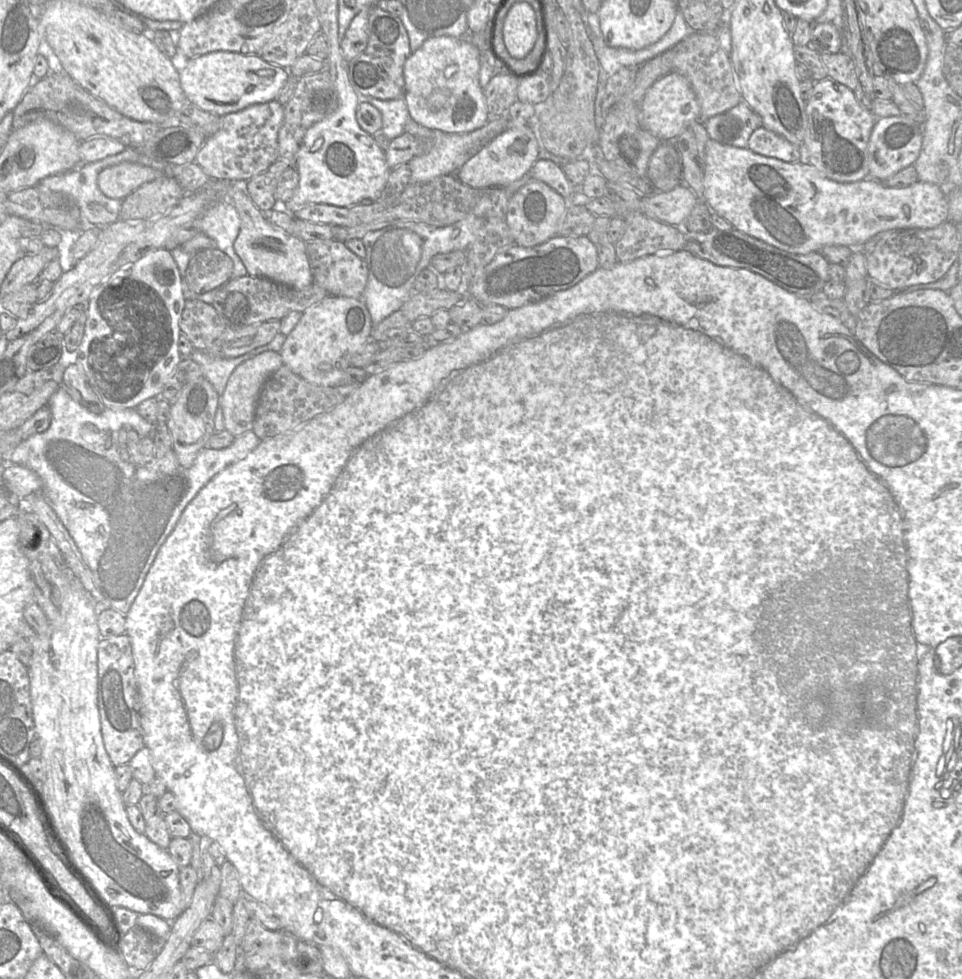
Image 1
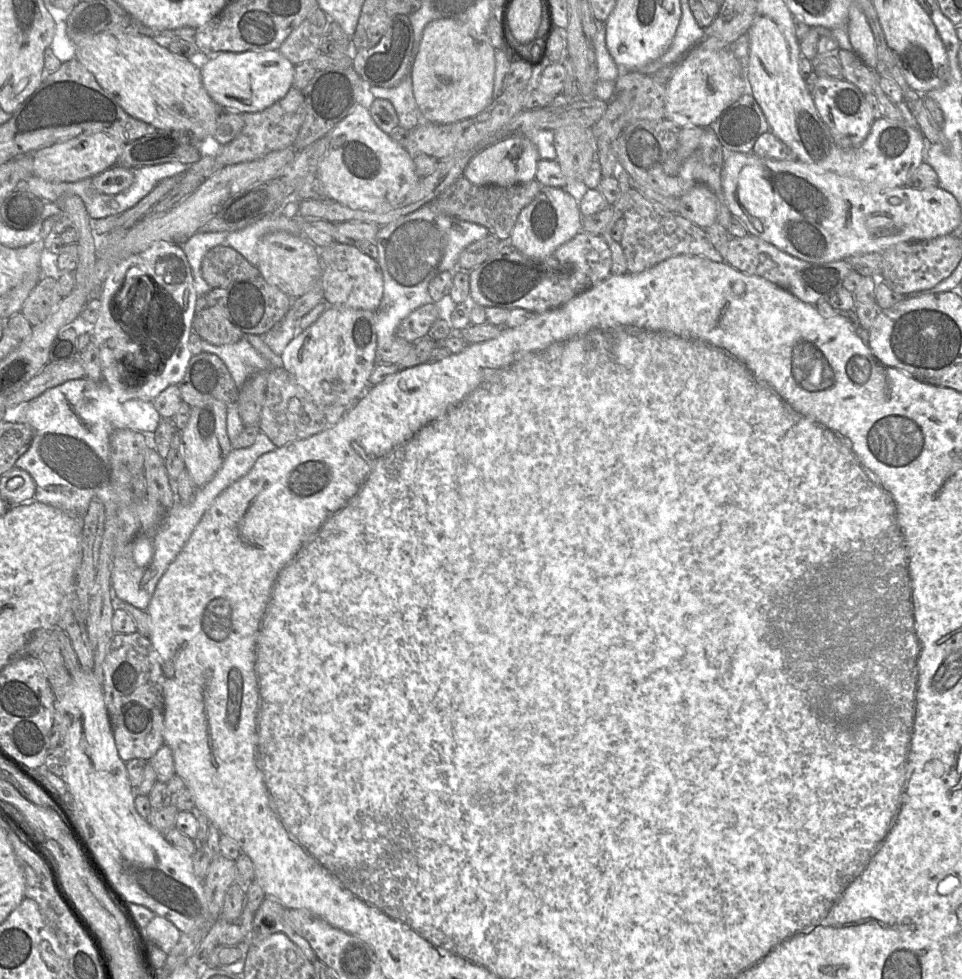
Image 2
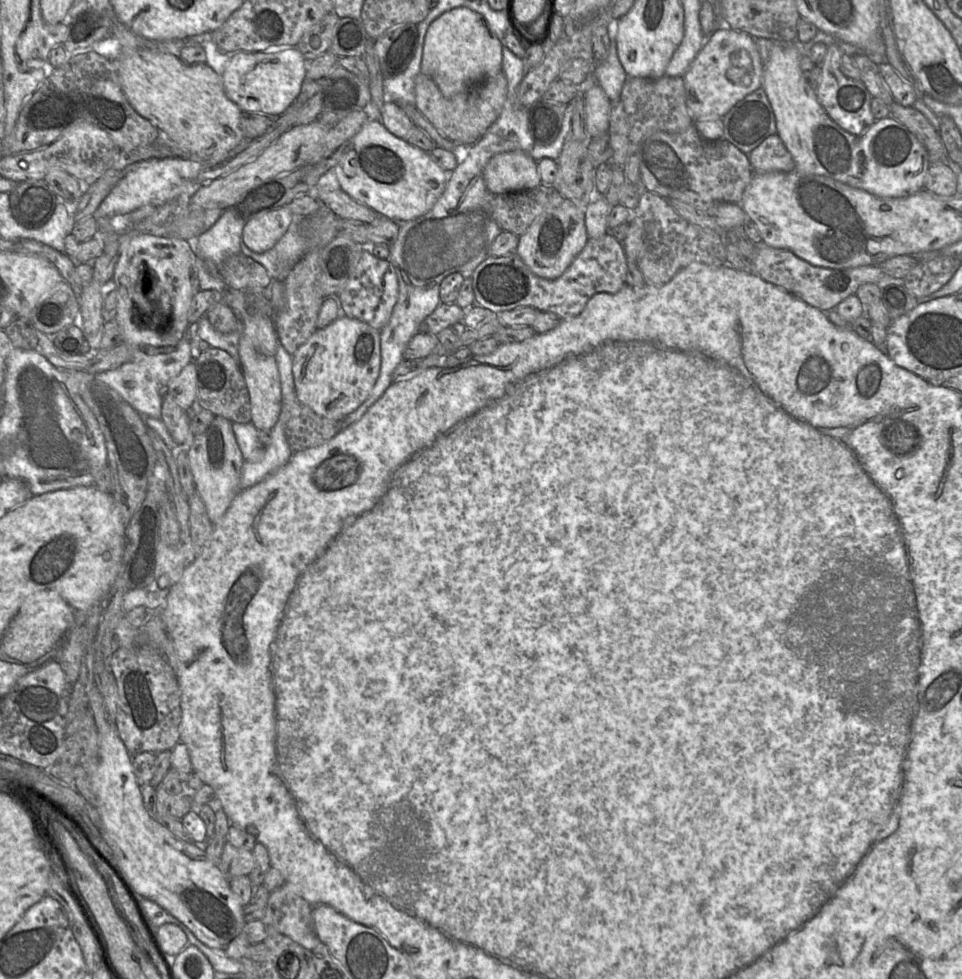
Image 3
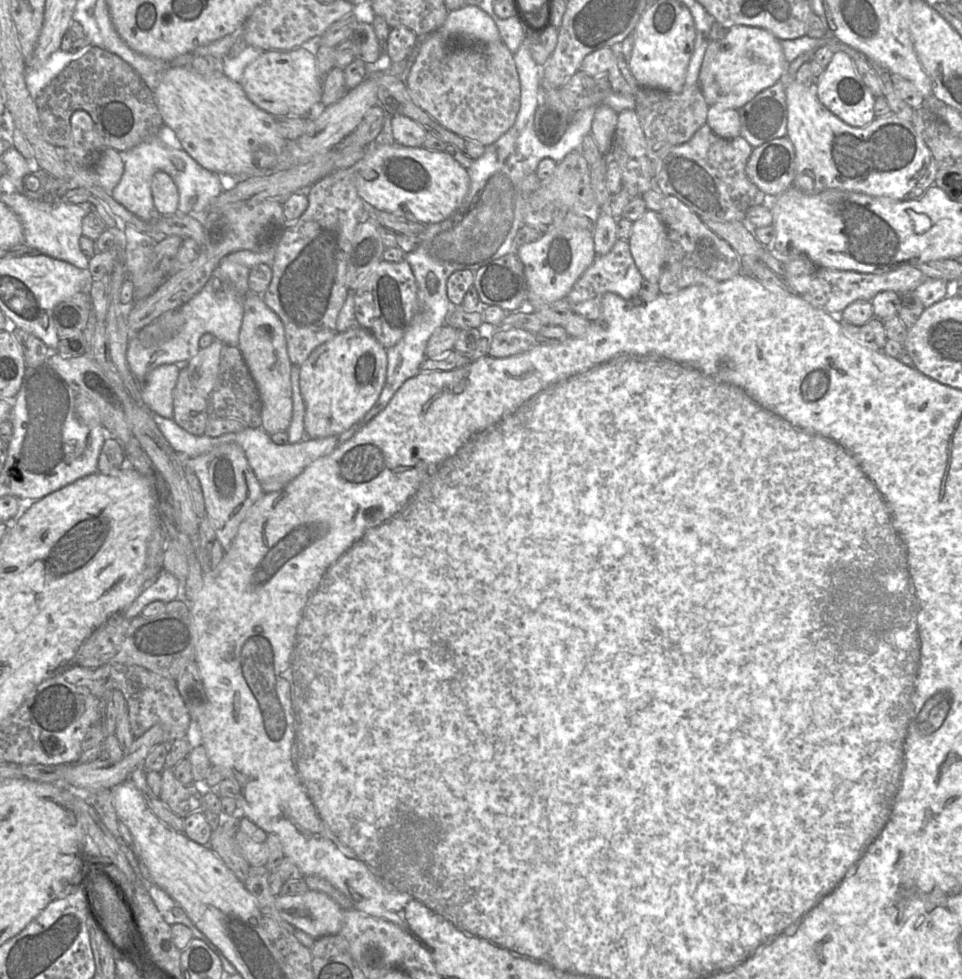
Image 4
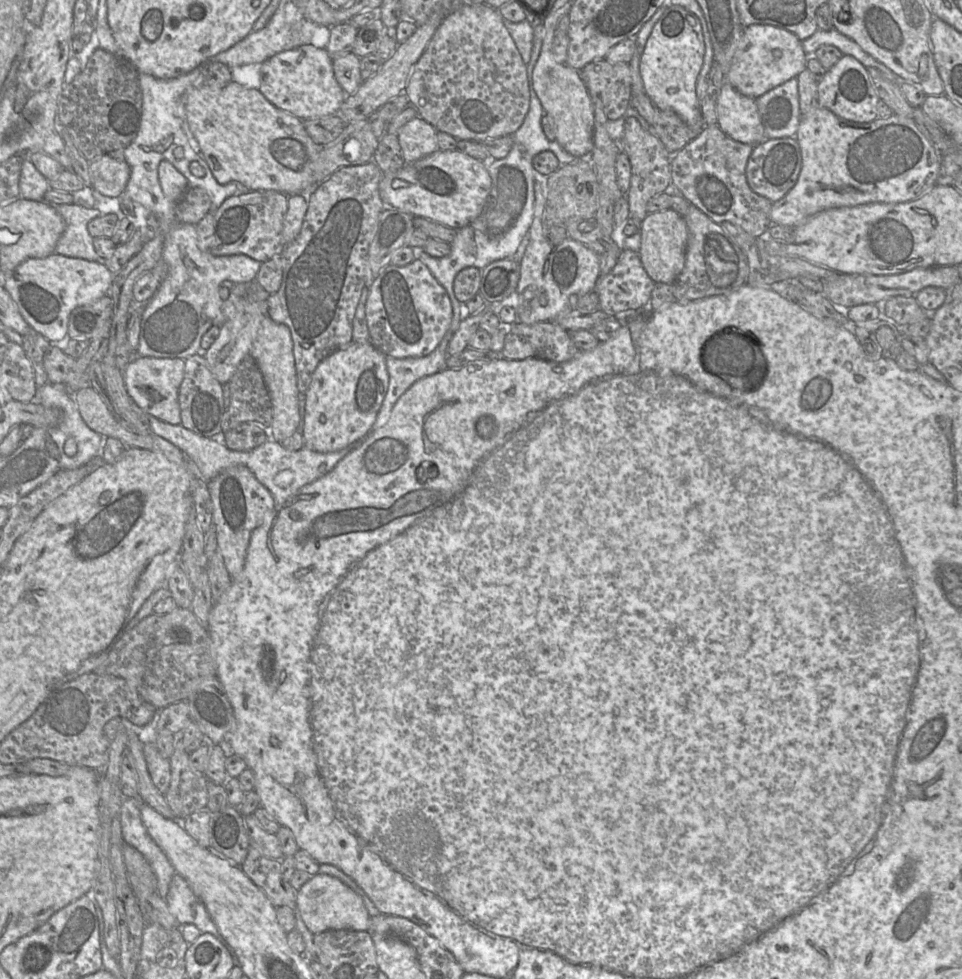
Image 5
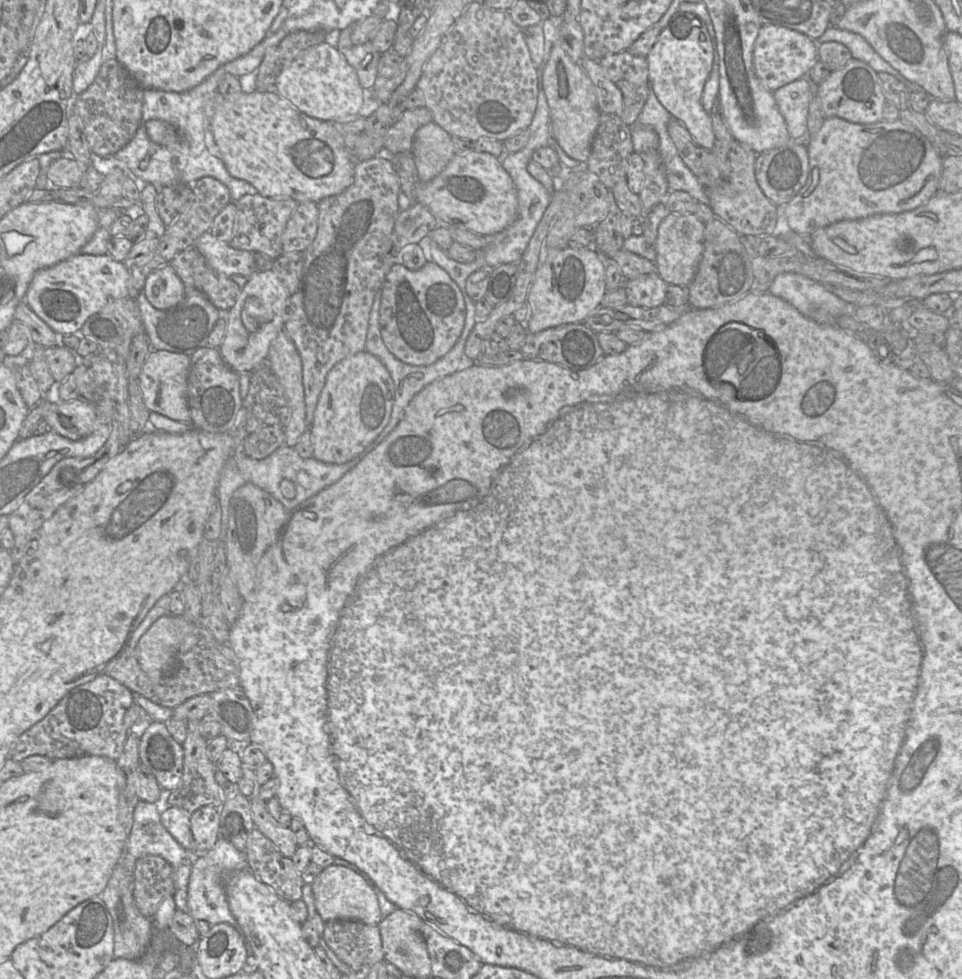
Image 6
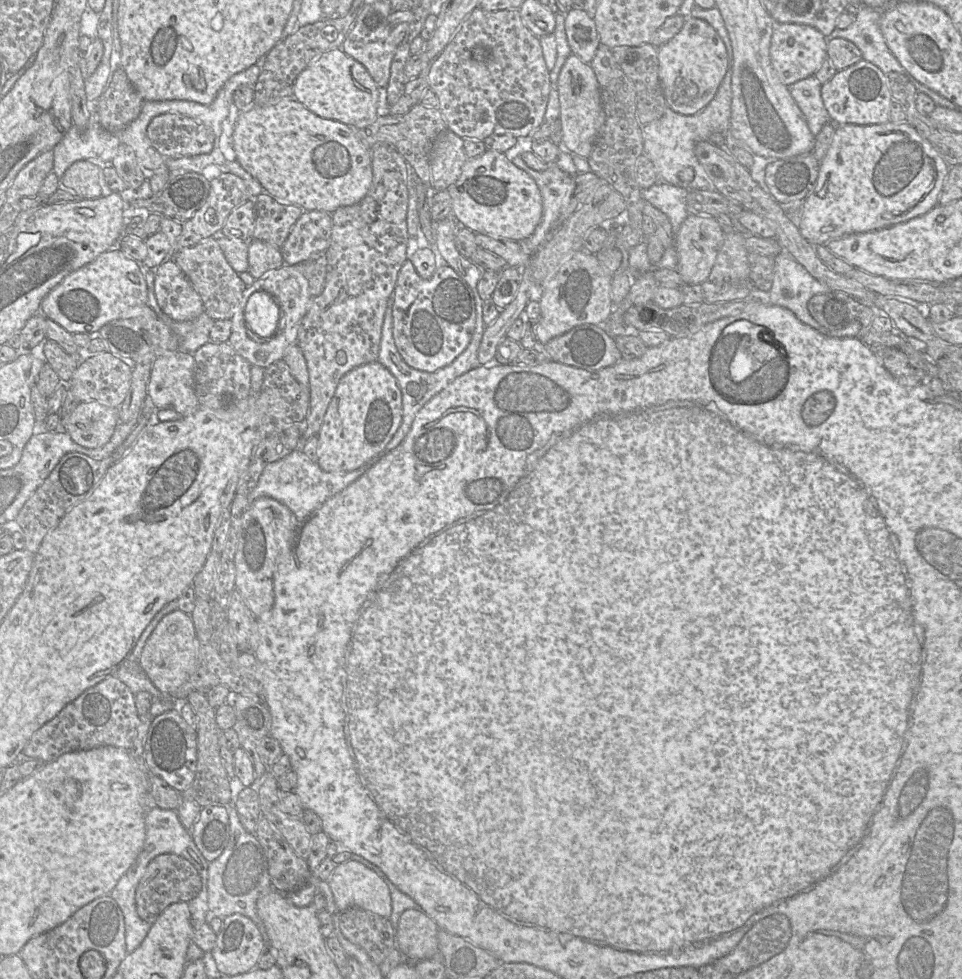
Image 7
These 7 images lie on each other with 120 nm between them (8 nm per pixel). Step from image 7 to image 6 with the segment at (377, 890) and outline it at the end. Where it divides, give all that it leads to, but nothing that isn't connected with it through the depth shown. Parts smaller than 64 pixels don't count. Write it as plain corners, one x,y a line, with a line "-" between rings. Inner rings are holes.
332,864
324,868
311,885
316,910
324,922
355,920
367,925
378,925
383,919
377,895
359,870

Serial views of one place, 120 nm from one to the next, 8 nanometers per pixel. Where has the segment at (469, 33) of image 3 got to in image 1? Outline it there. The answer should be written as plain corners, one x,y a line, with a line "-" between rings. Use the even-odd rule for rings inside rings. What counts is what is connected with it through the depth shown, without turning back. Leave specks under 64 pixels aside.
451,36
426,39
404,64
404,99
413,120
446,133
466,133
488,122
483,88
479,83
481,61
472,43

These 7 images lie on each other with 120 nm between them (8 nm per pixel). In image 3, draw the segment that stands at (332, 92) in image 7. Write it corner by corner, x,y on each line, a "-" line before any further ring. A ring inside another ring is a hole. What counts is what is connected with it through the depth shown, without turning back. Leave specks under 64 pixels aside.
297,48
284,51
238,52
229,60
223,79
227,97
243,112
279,116
297,100
306,79
306,60

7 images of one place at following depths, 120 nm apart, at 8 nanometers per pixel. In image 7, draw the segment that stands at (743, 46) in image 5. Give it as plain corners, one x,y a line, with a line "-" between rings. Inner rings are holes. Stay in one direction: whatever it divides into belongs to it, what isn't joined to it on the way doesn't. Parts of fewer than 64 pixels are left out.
774,22
770,43
770,58
779,80
786,86
814,76
827,60
827,37
805,24

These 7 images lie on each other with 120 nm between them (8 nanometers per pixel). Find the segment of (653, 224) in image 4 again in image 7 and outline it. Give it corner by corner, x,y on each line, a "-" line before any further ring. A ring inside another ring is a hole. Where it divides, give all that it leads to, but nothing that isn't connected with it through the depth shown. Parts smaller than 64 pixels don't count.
689,214
674,237
677,251
675,269
686,284
701,284
709,276
717,254
722,246
724,232
718,221
711,215

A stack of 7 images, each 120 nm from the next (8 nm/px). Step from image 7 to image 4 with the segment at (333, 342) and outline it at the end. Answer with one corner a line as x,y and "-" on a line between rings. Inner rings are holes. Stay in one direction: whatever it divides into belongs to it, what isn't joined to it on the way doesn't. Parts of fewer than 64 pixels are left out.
347,168
332,173
310,187
308,207
301,217
287,223
276,241
272,265
272,280
261,295
265,304
281,319
291,363
300,367
310,354
338,333
337,319
349,294
347,285
347,259
356,252
357,246
378,233
378,223
373,220
355,186
357,172

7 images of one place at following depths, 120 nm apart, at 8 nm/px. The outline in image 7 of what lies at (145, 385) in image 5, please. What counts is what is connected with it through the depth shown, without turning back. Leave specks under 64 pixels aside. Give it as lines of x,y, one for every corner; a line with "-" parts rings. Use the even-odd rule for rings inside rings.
182,350
166,352
153,360
147,392
154,408
172,409
183,417
192,415
199,408
194,389
194,367
193,353

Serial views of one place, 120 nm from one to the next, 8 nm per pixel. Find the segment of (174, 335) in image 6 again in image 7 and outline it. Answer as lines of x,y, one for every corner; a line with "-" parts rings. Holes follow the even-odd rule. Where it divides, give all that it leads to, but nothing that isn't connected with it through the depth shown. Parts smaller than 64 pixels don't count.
141,264
141,272
143,273
148,286
148,306
156,312
156,314
165,322
167,322
171,330
179,339
179,349
185,352
194,353
198,348
210,342
210,330
214,324
214,320
203,312
197,318
190,321
175,321
168,317
160,309
154,292
154,278
151,271

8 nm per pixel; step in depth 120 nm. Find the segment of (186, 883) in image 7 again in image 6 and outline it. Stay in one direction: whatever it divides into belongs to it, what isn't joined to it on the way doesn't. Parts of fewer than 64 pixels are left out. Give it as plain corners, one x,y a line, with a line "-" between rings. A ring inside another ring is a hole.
146,855
134,867
133,897
141,914
153,919
158,906
175,892
173,867
162,857

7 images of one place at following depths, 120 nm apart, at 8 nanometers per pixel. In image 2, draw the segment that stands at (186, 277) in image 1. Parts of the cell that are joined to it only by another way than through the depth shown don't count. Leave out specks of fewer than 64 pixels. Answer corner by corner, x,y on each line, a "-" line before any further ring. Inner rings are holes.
227,245
215,246
204,255
201,272
204,280
212,289
261,276
255,265

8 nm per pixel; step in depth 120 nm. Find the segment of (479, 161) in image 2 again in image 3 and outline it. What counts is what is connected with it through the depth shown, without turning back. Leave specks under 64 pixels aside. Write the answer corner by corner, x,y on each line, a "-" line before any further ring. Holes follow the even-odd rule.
519,150
493,156
484,169
483,177
492,194
522,192
542,184
537,162

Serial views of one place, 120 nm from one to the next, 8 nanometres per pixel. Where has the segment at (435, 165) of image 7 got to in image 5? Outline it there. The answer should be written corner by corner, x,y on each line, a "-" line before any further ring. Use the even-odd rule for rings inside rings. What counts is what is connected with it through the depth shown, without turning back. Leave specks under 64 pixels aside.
420,117
407,122
397,138
406,163
416,162
439,150
437,130

